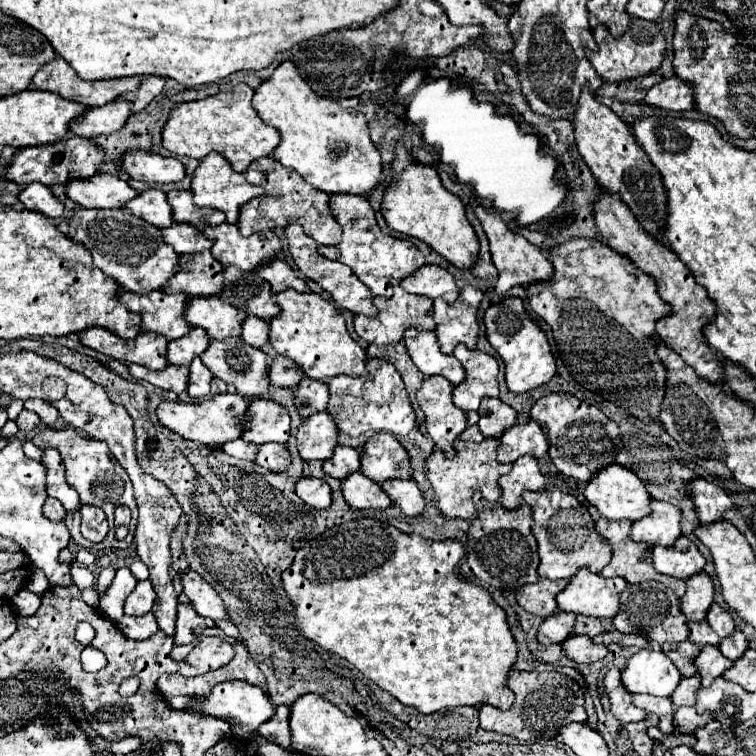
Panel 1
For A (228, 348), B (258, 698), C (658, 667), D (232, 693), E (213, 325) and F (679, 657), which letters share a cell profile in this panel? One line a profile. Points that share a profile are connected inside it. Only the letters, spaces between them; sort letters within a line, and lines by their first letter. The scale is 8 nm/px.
A
B D
C
E
F

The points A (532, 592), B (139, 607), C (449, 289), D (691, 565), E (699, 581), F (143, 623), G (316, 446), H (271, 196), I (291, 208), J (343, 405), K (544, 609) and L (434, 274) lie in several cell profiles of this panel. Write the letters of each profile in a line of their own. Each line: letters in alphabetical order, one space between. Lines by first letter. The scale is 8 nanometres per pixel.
A K
B
C L
D
E
F
G
H I
J

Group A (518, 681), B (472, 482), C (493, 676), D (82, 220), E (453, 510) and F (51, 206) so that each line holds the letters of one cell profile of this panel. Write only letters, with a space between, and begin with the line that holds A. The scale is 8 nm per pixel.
A
B E
C
D
F

